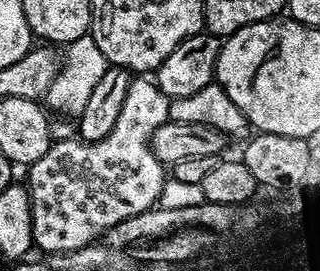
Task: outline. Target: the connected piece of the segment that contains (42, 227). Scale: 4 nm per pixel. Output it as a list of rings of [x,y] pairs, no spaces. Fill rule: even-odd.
[[[135,77],[125,93],[121,117],[113,125],[113,133],[96,143],[84,143],[78,138],[52,142],[51,148],[37,162],[26,168],[25,186],[31,206],[31,241],[46,254],[69,253],[94,244],[107,234],[113,225],[129,221],[141,213],[152,210],[159,202],[165,180],[165,165],[153,153],[151,138],[162,123],[168,122],[172,100],[155,84],[154,78]]]

